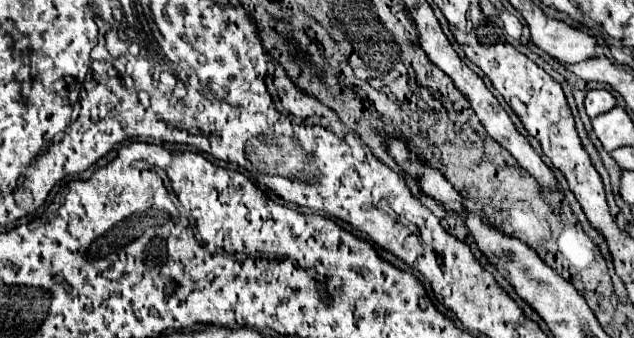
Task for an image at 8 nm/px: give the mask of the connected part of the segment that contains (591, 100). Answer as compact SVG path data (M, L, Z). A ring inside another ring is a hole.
M592 89L586 93L586 99L584 99L584 107L586 107L588 117L596 117L600 113L606 113L614 105L616 105L616 99L608 89Z

